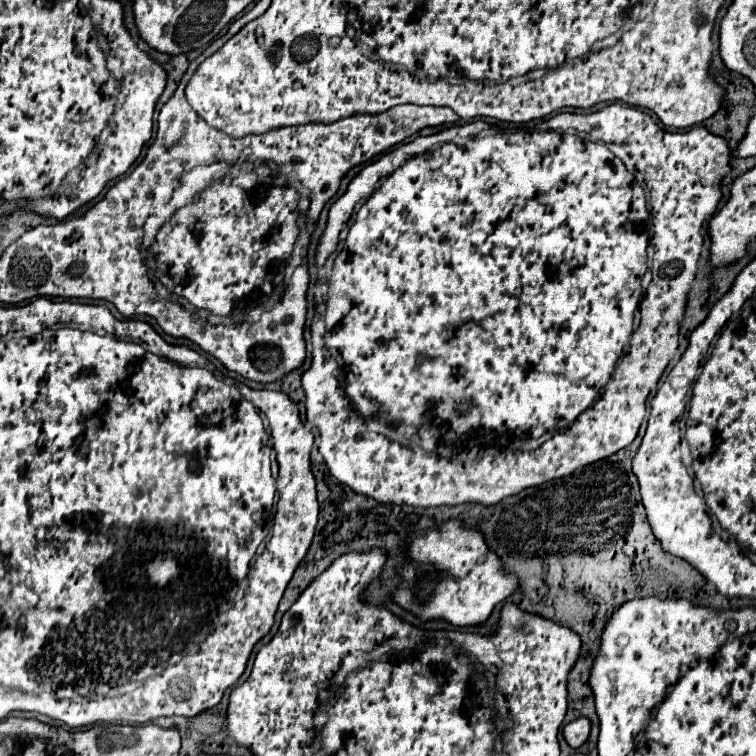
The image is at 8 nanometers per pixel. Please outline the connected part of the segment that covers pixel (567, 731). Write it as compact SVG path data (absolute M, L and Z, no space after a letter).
M577 718L577 720L569 722L569 724L563 728L563 736L565 736L567 744L577 750L577 748L587 740L589 730L591 730L591 722L589 722L587 718Z

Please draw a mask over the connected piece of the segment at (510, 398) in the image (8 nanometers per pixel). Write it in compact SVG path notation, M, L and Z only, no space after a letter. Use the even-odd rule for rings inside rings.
M609 104L599 112L587 116L591 116L591 132L595 132L595 136L603 136L603 140L599 142L604 144L581 140L579 136L563 136L559 132L533 132L533 134L515 132L515 134L491 134L485 138L475 138L475 136L455 138L453 128L443 130L445 140L443 136L417 138L409 144L403 144L387 152L389 164L399 166L393 174L389 174L383 180L383 172L387 172L385 154L383 154L373 164L367 164L353 178L347 192L331 206L327 222L331 222L341 236L341 232L347 230L351 212L357 206L357 202L365 200L373 192L373 196L357 212L355 222L351 224L349 236L345 240L345 246L335 258L333 276L331 276L331 294L325 314L327 334L325 334L326 323L325 326L311 325L310 327L312 350L323 351L327 344L327 354L313 354L312 351L311 368L301 378L307 396L305 402L307 422L319 428L321 432L319 452L325 458L329 472L341 484L349 486L357 494L387 504L429 508L429 506L455 506L465 502L479 502L485 506L493 506L503 498L513 496L529 486L539 486L547 480L569 476L577 468L603 460L623 450L635 440L637 430L645 418L647 396L657 384L657 380L661 378L663 370L667 368L667 364L673 359L678 348L679 320L685 314L687 292L691 290L691 284L695 280L697 260L703 248L703 236L701 236L703 222L711 218L713 212L717 210L721 198L719 182L731 170L729 166L731 150L721 136L715 136L705 128L691 128L687 132L667 132L659 128L649 114L639 112L625 104ZM649 230L653 232L650 236L650 244L655 250L649 264L649 272L653 278L643 294L641 276L647 272ZM637 306L641 312L641 324L633 332L633 312L637 310ZM627 344L629 350L621 360L621 364L615 368Z

